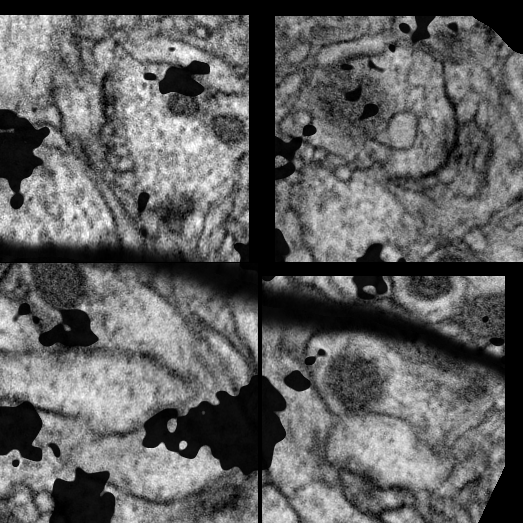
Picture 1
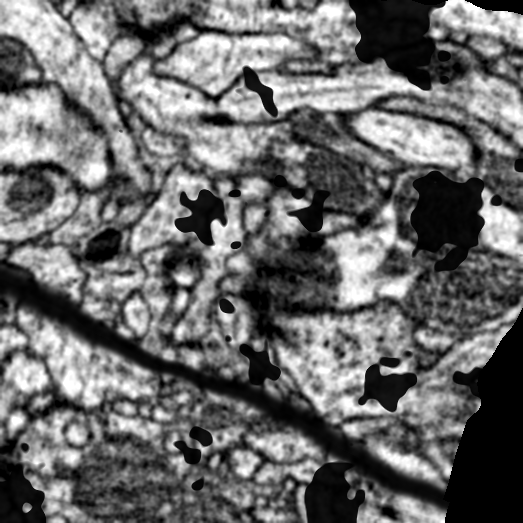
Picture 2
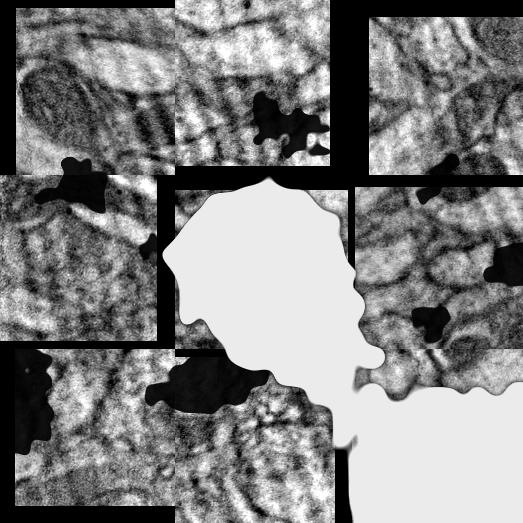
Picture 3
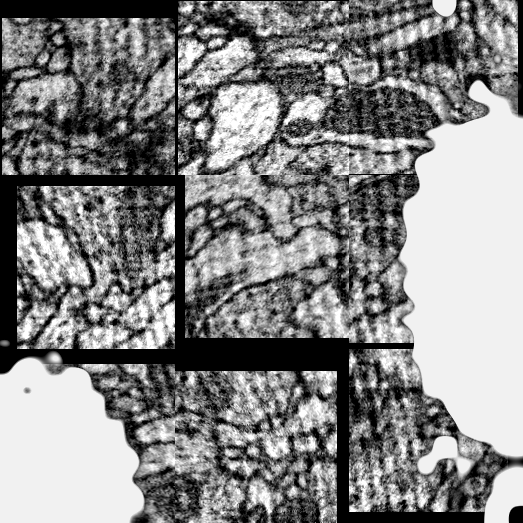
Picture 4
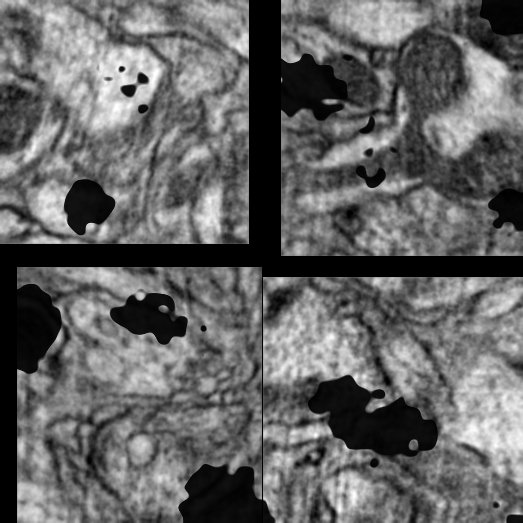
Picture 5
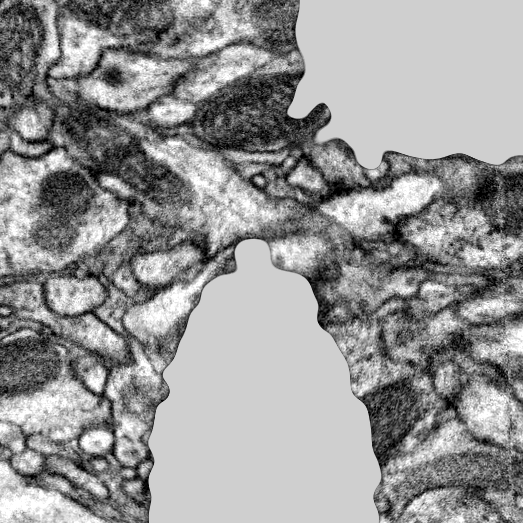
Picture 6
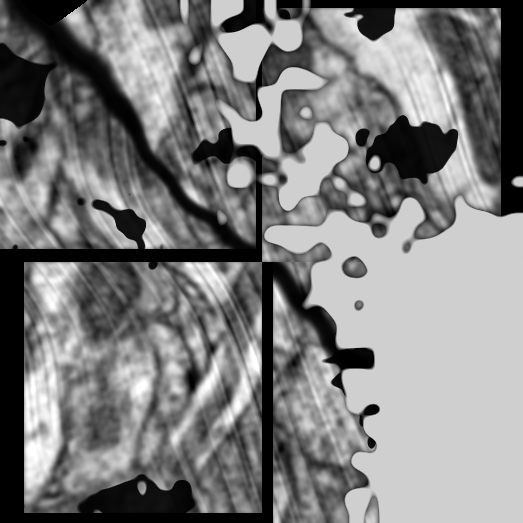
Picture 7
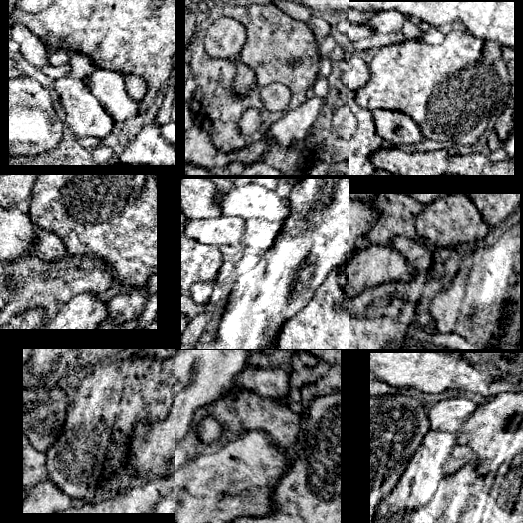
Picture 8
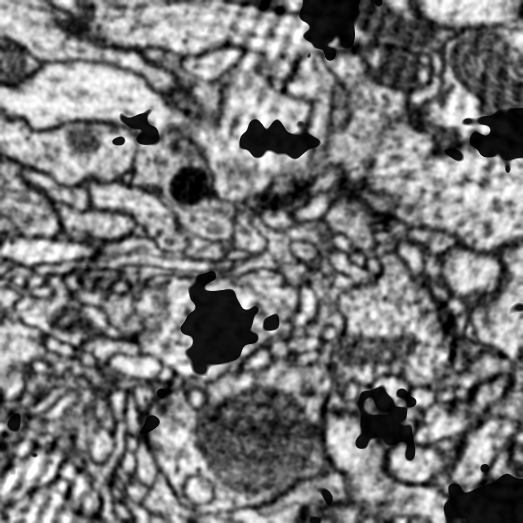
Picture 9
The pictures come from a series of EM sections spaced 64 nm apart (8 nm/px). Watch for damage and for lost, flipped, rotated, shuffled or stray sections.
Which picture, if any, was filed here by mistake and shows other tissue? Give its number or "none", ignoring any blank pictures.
4

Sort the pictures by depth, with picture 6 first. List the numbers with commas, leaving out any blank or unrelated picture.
6, 8, 7, 3, 5, 1, 2, 9

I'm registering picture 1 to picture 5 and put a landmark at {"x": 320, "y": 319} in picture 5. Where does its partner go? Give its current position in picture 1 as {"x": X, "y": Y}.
{"x": 145, "y": 168}

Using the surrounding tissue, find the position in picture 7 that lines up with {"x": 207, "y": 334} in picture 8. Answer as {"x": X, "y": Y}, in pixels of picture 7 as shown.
{"x": 255, "y": 387}

